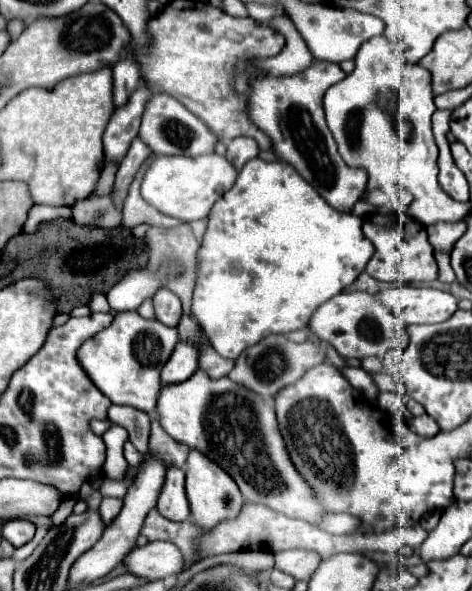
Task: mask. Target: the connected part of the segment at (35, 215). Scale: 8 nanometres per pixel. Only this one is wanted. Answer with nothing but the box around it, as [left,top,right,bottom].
[24,205,72,233]

